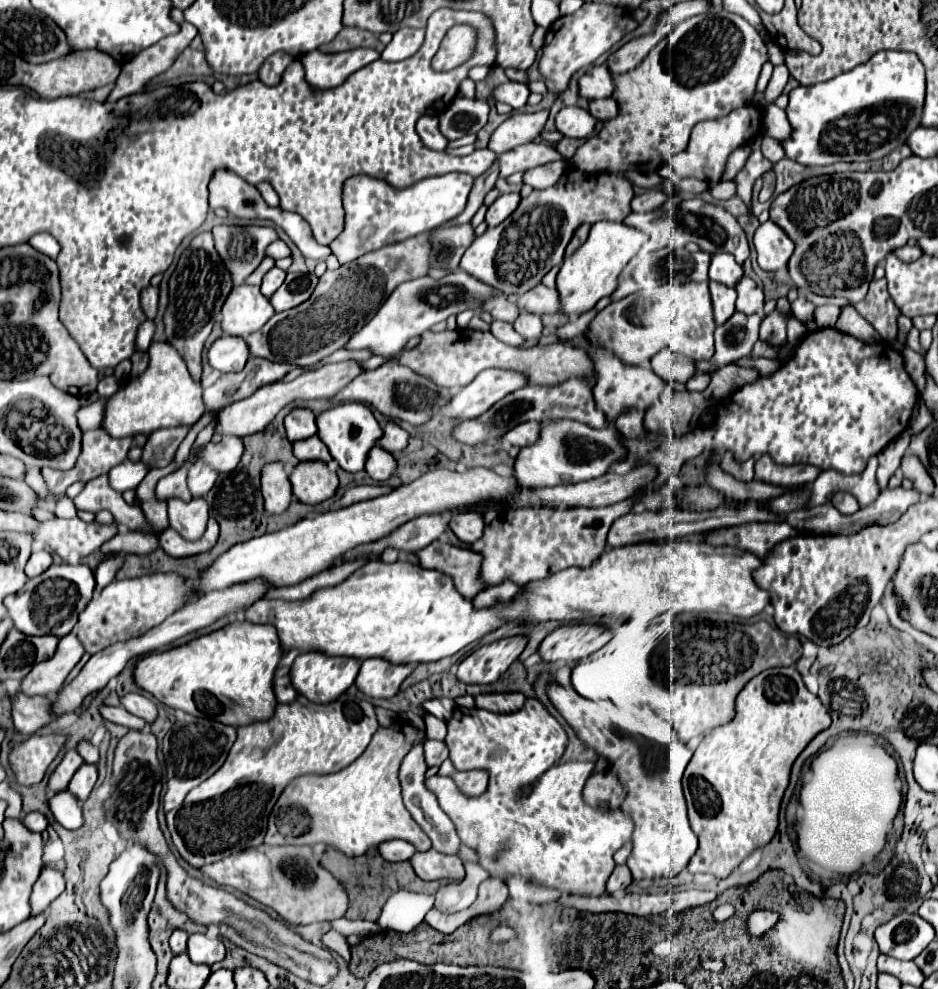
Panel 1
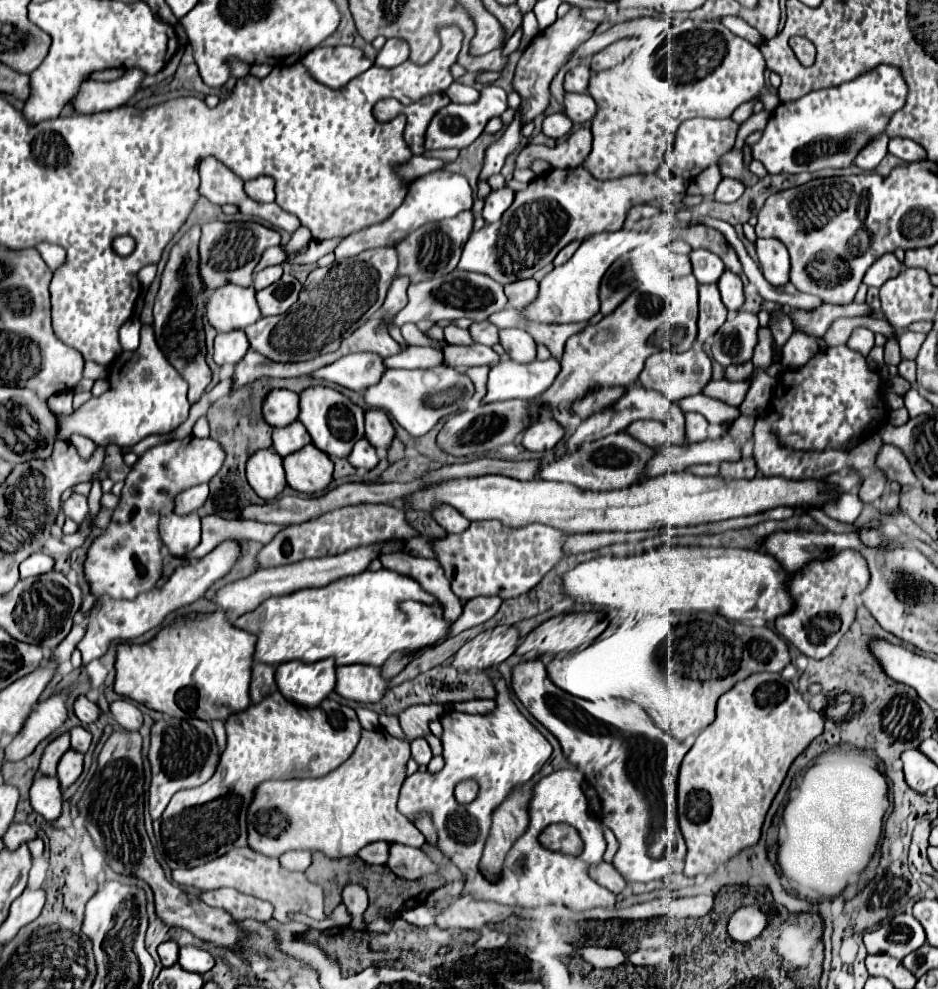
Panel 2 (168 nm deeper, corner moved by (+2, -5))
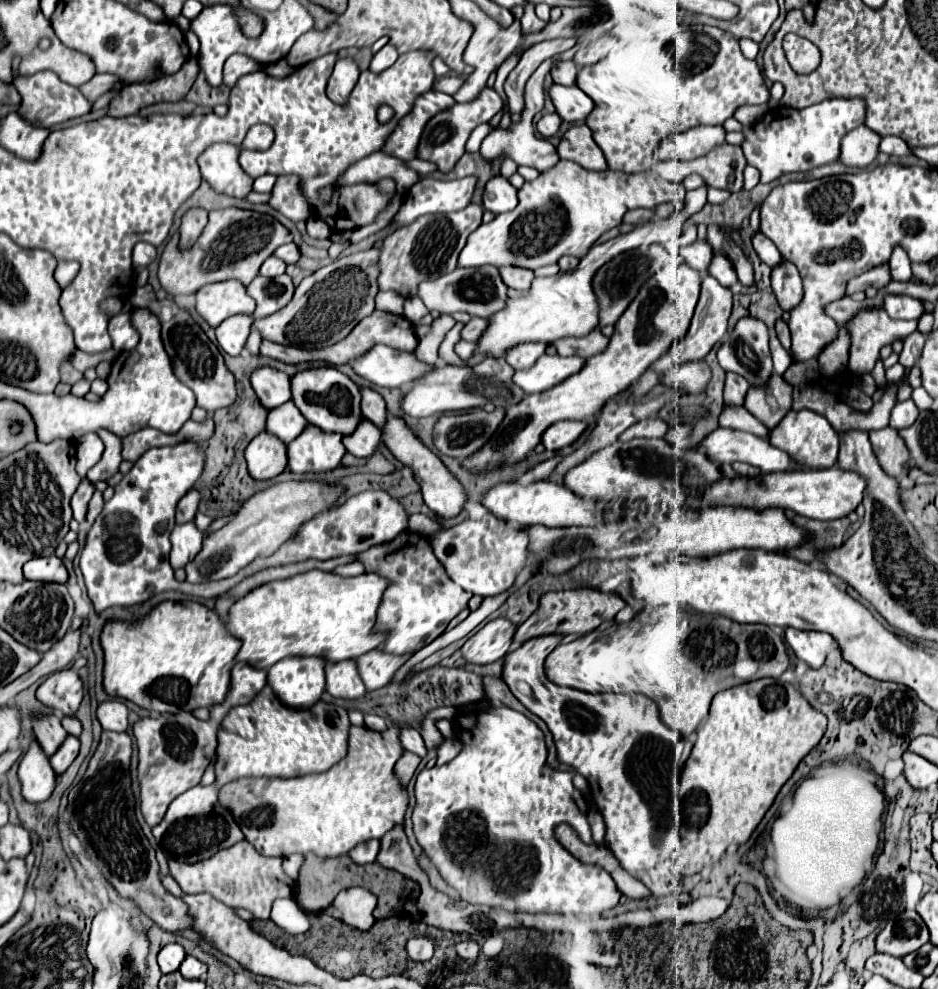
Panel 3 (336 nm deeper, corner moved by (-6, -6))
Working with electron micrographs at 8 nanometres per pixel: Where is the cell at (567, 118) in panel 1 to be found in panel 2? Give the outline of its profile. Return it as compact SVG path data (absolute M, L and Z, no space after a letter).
M556 113L556 115L548 115L544 119L542 131L544 131L544 135L548 135L552 139L562 139L562 137L570 135L572 127L574 127L574 123L564 113Z

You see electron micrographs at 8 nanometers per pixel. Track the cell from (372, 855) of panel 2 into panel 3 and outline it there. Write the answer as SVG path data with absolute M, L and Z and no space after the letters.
M368 840L368 842L362 842L358 846L354 846L348 856L356 862L356 864L370 864L376 860L376 854L378 854L378 848L380 848L380 842L378 840Z

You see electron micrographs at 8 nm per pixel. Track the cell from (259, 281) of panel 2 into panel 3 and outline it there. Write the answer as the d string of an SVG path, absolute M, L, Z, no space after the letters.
M272 254L272 256L268 256L268 258L264 260L264 264L262 264L262 268L260 268L260 274L262 274L262 276L278 276L278 274L284 274L284 270L286 270L284 260L280 260L280 258L276 258L276 256Z

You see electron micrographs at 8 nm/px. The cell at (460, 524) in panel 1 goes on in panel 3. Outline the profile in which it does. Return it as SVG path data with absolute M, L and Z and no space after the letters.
M388 414L386 416L386 424L382 426L382 436L384 436L384 444L388 446L388 450L394 454L396 460L400 460L404 466L408 466L412 472L414 472L414 480L420 484L420 492L424 496L424 502L426 506L442 516L442 518L452 518L456 516L464 502L466 502L466 494L464 494L464 488L460 486L460 482L448 472L448 468L440 462L440 458L436 454L432 454L422 442L420 438L406 426L406 422L398 416L392 416Z

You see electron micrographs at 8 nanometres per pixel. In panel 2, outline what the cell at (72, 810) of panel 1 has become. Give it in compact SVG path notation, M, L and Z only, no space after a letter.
M38 775L30 787L30 803L46 821L56 821L62 815L62 789L58 779Z

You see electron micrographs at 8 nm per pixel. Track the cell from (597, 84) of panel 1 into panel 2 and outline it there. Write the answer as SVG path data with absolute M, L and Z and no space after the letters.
M578 65L578 67L574 67L574 69L566 75L566 81L564 81L566 91L570 91L570 93L588 93L590 75L592 75L592 71L590 71L588 65Z

